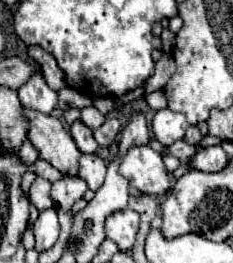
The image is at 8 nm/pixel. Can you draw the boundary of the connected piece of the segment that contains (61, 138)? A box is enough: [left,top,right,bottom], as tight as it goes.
[24,110,80,176]

